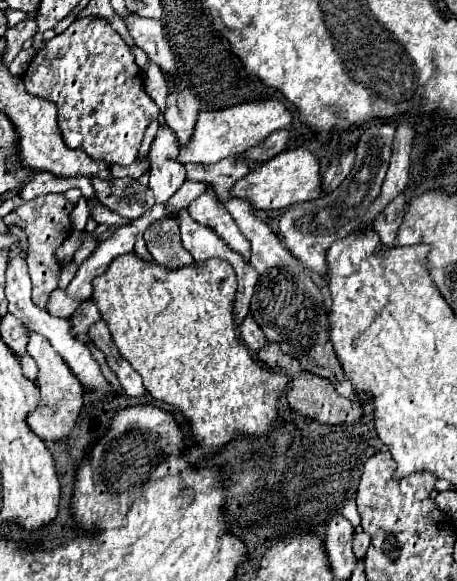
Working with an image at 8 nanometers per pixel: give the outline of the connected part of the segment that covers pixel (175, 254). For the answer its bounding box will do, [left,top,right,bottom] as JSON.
[148,218,192,266]

